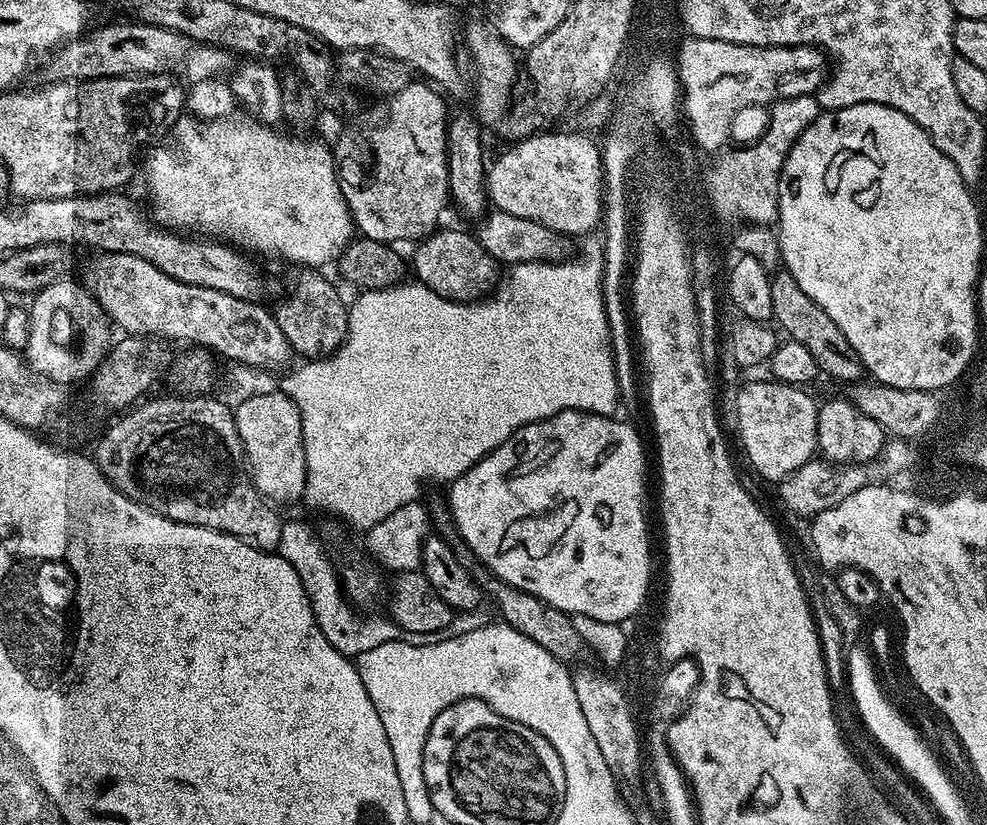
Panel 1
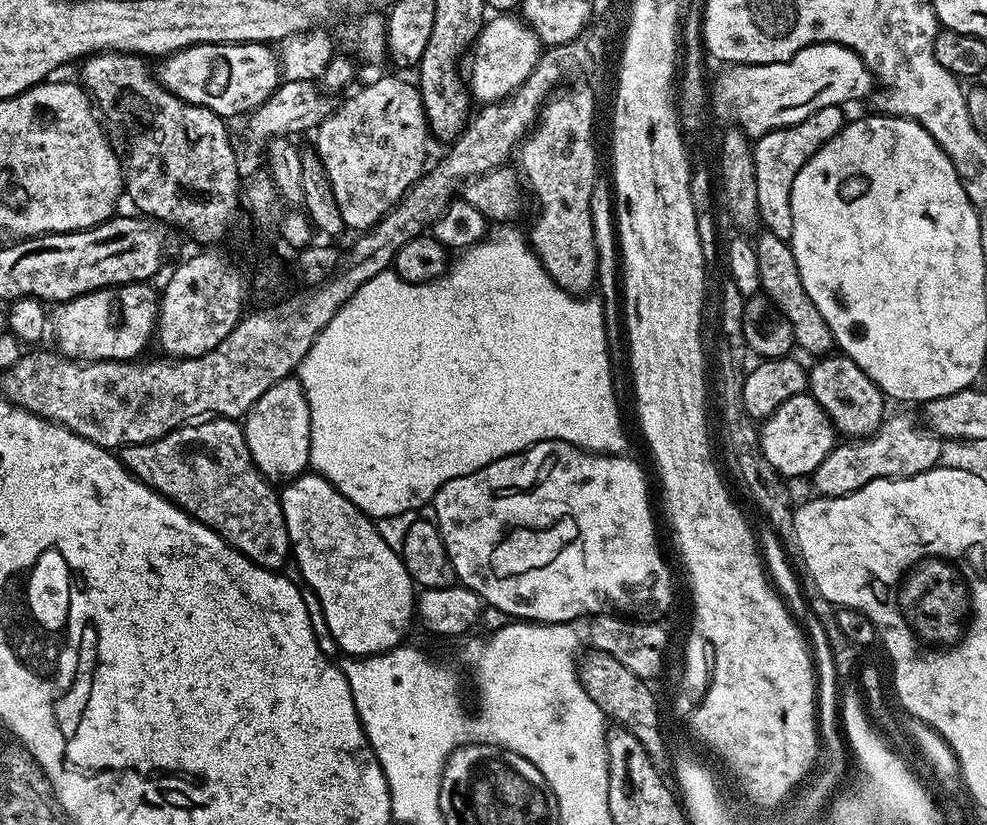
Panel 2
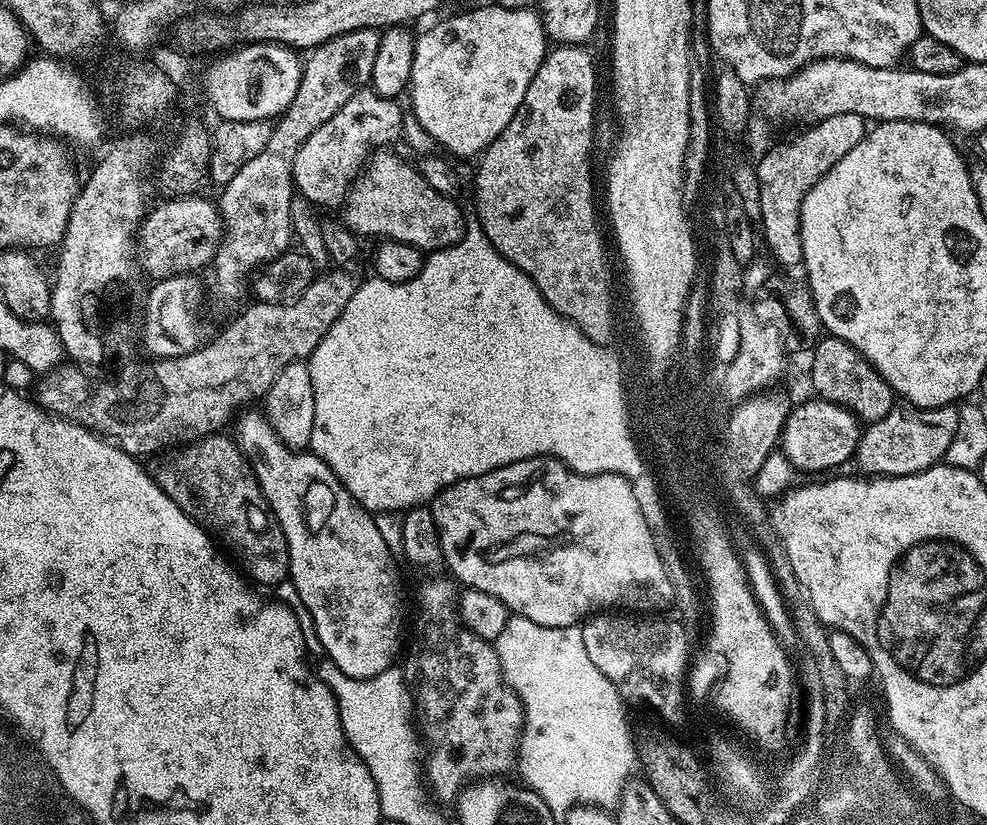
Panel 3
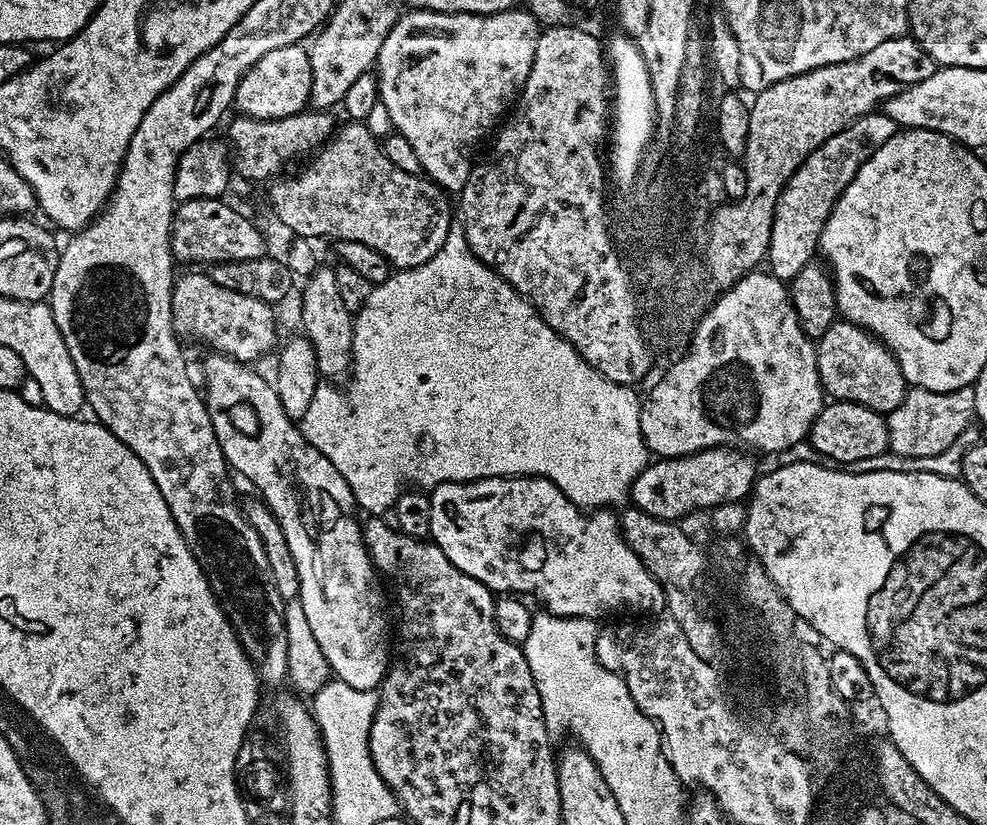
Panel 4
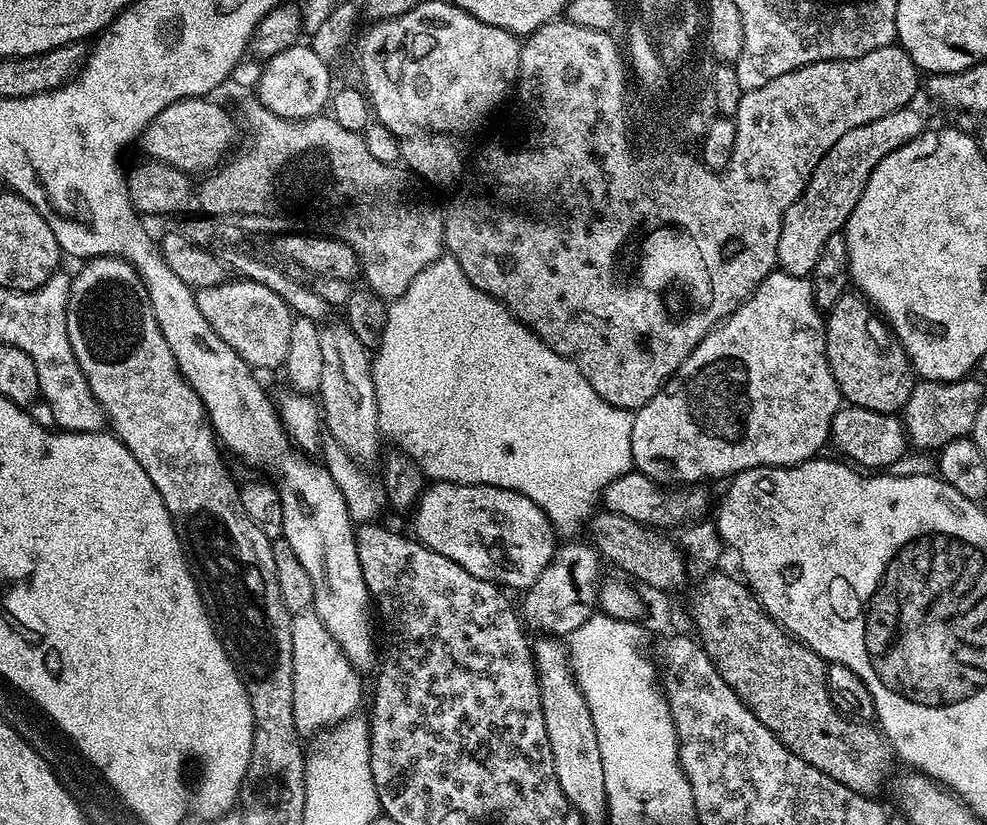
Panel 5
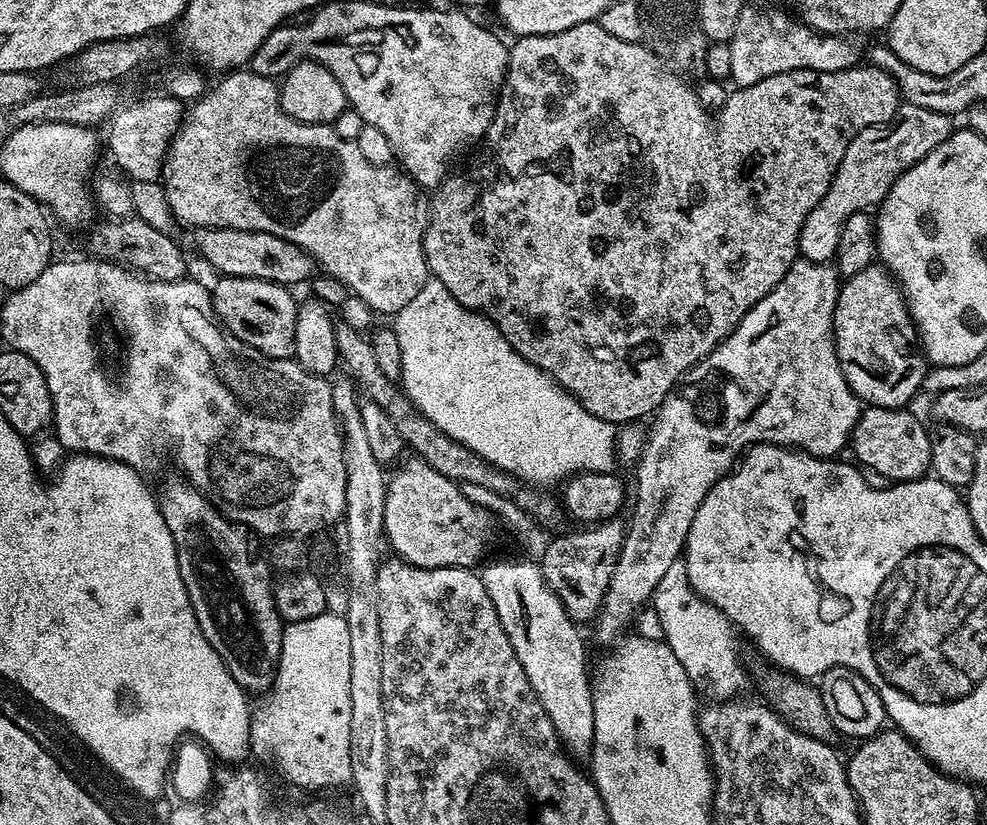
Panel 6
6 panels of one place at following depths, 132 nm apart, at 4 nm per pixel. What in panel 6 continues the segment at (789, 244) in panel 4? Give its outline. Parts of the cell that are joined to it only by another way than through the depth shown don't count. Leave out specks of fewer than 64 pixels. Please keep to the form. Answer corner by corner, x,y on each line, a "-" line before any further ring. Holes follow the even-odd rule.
904,102
887,122
859,132
846,146
824,196
810,209
802,222
798,241
799,255
805,256
805,261
814,264
831,261
837,255
839,234
844,221
851,215
863,213
868,208
867,204
877,205
886,191
885,181
905,172
952,135
952,121
953,117
946,113
936,113
934,110

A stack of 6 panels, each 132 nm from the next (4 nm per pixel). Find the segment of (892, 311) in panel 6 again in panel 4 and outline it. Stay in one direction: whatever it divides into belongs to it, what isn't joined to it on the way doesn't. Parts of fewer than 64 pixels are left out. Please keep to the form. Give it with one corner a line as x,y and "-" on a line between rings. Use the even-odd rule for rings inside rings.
843,318
837,319
819,338
816,344
816,365
820,384
833,401
845,400
851,404
866,406
881,414
893,412
904,401
904,396
910,387
908,381
904,379
898,362
892,357
892,351
885,344
880,343
871,332
866,332

